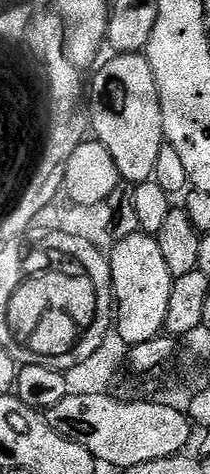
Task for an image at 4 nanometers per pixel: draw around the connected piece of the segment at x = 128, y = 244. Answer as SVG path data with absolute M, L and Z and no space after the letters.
M139 231L113 247L115 249L109 250L108 256L116 302L116 333L122 336L126 347L148 343L148 339L165 330L175 278L172 271L168 271L168 263L164 263L157 236Z

